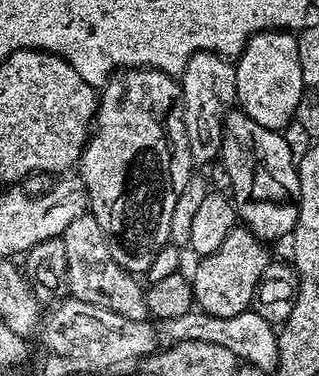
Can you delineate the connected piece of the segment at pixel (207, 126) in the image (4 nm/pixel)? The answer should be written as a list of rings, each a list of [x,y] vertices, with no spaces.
[[[199,50],[188,61],[179,84],[184,100],[184,123],[190,156],[197,167],[211,167],[220,158],[224,118],[229,109],[237,105],[236,67],[227,57],[212,54],[209,50]]]

